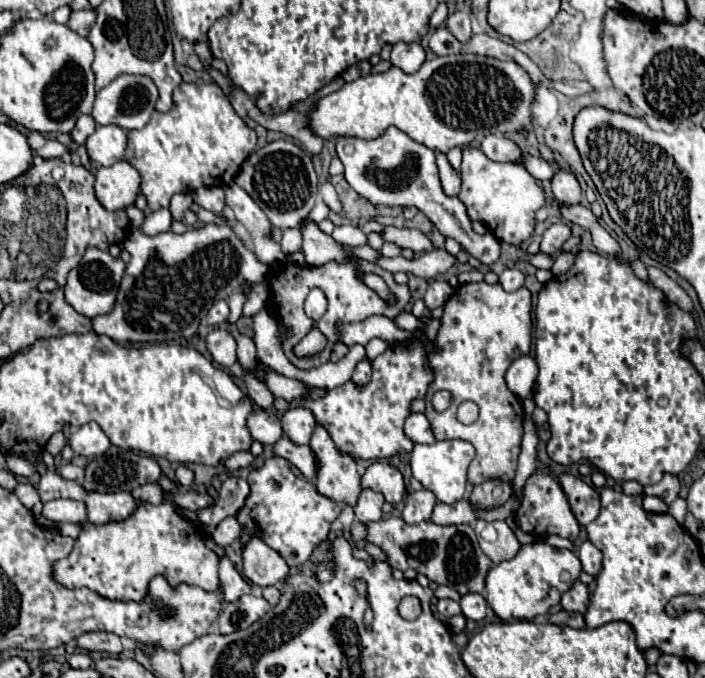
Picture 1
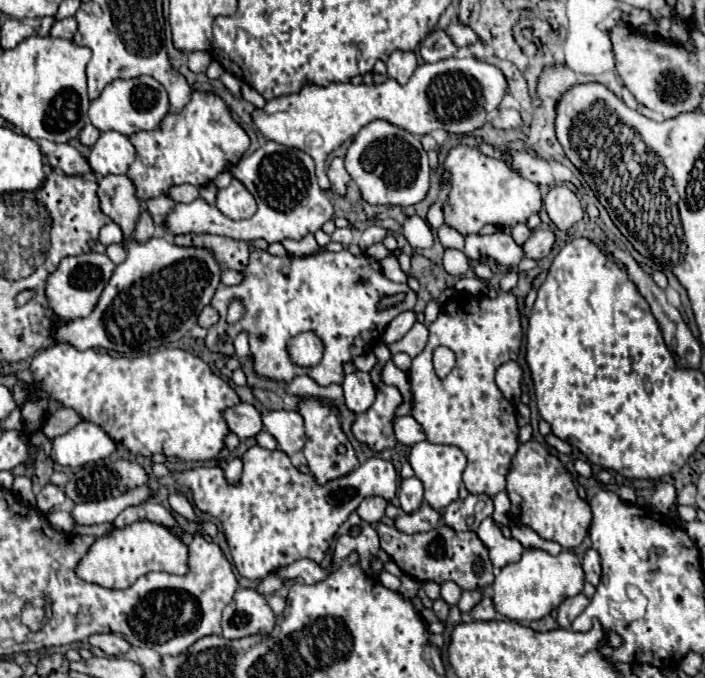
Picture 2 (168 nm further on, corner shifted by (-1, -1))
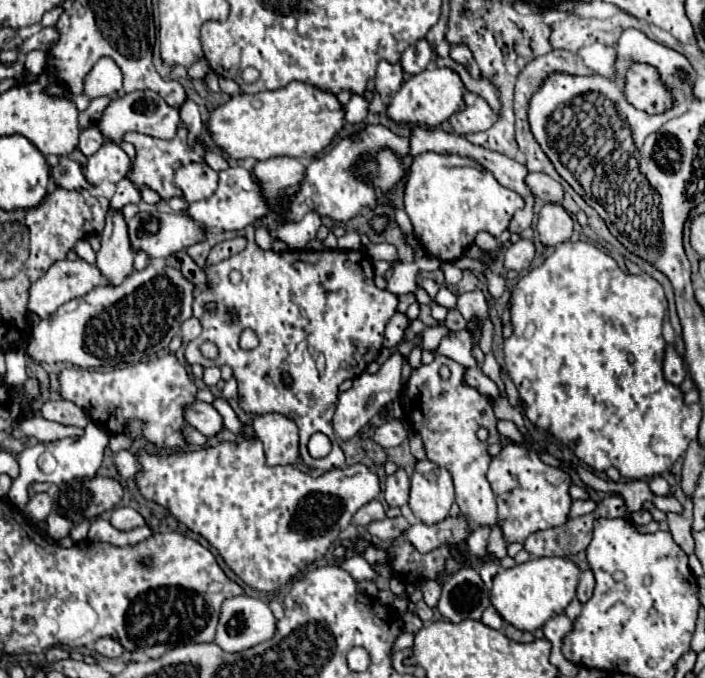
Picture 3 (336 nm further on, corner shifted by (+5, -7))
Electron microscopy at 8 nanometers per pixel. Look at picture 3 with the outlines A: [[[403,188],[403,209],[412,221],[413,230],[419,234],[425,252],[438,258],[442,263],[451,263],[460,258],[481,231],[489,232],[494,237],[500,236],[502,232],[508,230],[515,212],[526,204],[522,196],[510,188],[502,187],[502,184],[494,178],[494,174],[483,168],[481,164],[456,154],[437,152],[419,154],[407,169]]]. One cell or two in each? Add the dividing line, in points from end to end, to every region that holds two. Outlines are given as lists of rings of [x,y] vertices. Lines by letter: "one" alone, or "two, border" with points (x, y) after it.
A: one

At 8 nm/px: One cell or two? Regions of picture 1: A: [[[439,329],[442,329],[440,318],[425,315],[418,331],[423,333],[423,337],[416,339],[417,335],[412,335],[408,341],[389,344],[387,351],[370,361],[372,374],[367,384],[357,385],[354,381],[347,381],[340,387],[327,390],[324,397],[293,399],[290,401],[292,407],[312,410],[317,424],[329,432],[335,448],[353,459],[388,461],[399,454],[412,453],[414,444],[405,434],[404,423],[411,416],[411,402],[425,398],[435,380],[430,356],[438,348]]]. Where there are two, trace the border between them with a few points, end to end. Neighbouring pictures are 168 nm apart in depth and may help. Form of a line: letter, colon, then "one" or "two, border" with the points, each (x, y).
A: one

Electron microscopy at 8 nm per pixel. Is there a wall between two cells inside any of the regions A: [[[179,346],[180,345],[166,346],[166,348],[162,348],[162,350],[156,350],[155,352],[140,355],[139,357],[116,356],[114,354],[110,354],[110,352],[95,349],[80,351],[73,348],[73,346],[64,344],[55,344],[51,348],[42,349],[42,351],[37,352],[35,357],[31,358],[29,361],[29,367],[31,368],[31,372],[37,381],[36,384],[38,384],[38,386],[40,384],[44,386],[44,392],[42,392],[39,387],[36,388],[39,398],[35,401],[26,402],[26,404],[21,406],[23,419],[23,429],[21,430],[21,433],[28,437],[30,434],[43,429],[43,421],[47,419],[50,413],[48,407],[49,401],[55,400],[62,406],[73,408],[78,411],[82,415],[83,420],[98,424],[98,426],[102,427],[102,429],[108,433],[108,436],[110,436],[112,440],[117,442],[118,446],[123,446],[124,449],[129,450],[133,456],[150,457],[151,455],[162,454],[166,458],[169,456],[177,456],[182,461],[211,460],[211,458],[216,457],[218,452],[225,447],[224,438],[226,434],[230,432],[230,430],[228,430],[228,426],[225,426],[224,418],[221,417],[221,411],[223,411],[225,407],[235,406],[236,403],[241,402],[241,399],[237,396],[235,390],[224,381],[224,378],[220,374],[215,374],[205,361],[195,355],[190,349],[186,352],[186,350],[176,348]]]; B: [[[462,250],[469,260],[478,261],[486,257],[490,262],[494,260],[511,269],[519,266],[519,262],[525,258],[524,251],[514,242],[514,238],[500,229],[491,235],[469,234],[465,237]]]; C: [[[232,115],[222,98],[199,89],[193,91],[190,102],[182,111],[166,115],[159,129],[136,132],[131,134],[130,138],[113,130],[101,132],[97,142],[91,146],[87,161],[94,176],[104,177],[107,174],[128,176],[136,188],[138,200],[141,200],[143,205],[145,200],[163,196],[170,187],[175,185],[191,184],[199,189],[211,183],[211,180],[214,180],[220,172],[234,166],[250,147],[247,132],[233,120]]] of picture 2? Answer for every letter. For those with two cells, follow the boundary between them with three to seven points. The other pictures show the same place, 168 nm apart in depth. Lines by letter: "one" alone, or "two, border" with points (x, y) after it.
A: one
B: one
C: two, border (130, 138), (129, 142), (136, 152), (135, 158), (125, 174)

